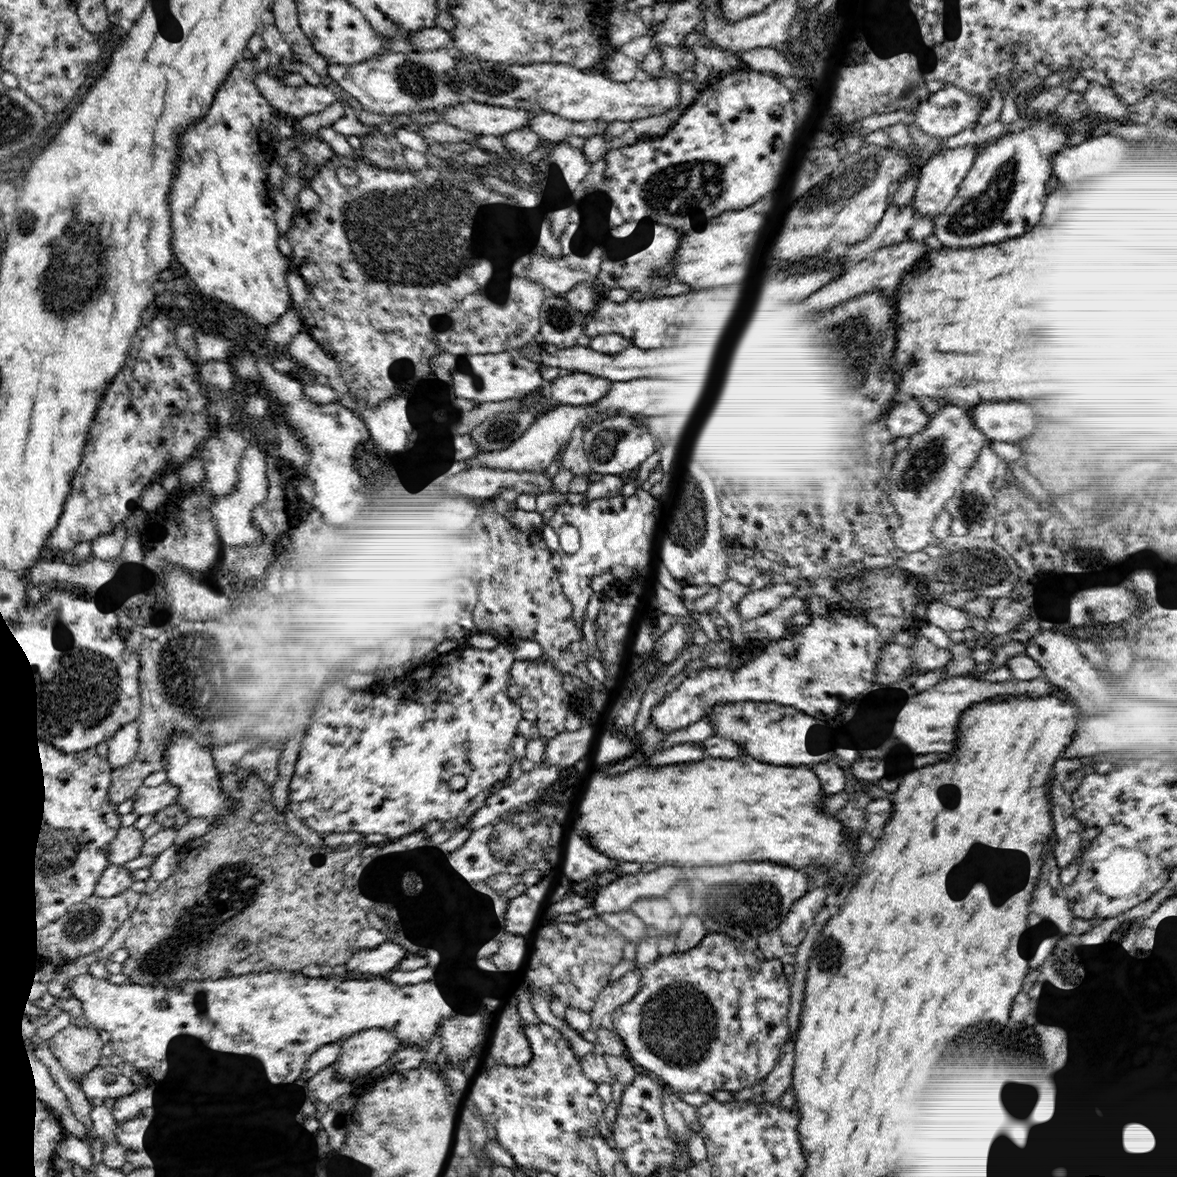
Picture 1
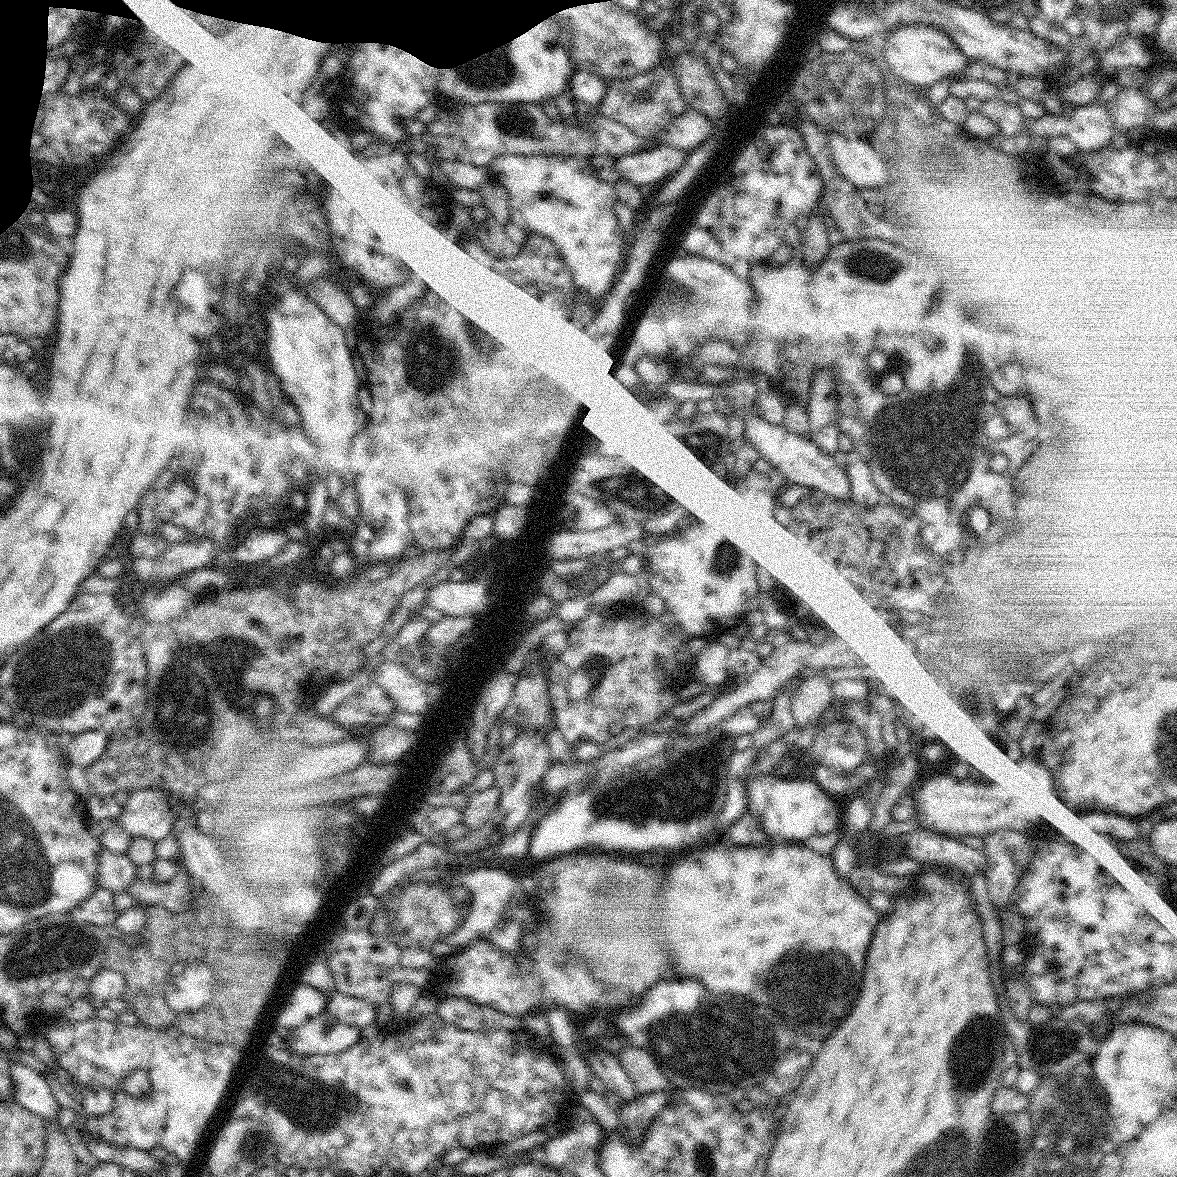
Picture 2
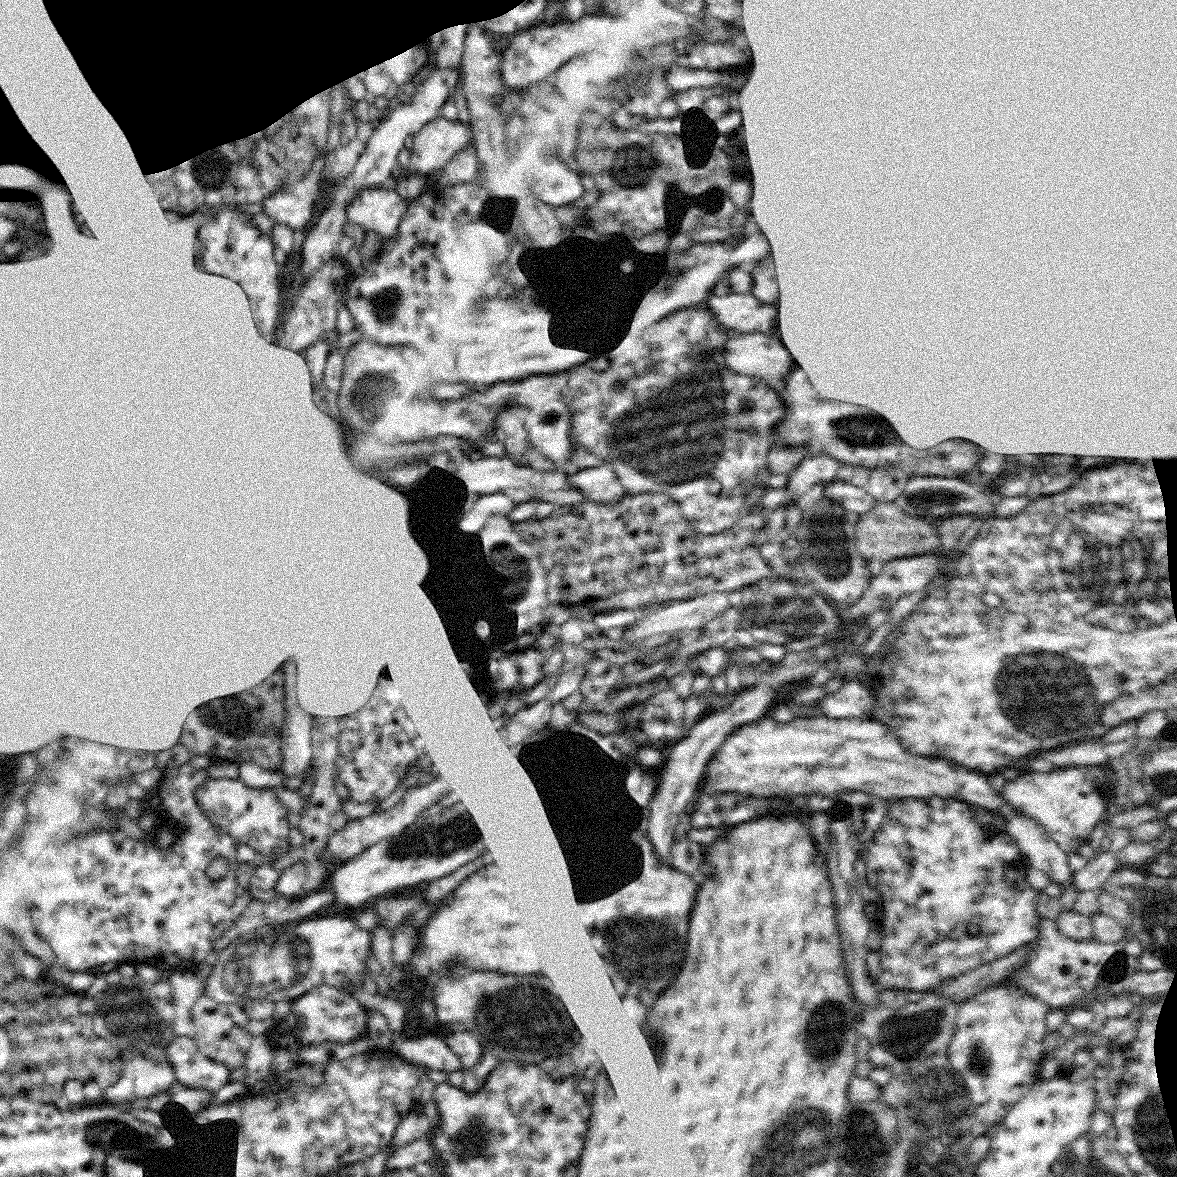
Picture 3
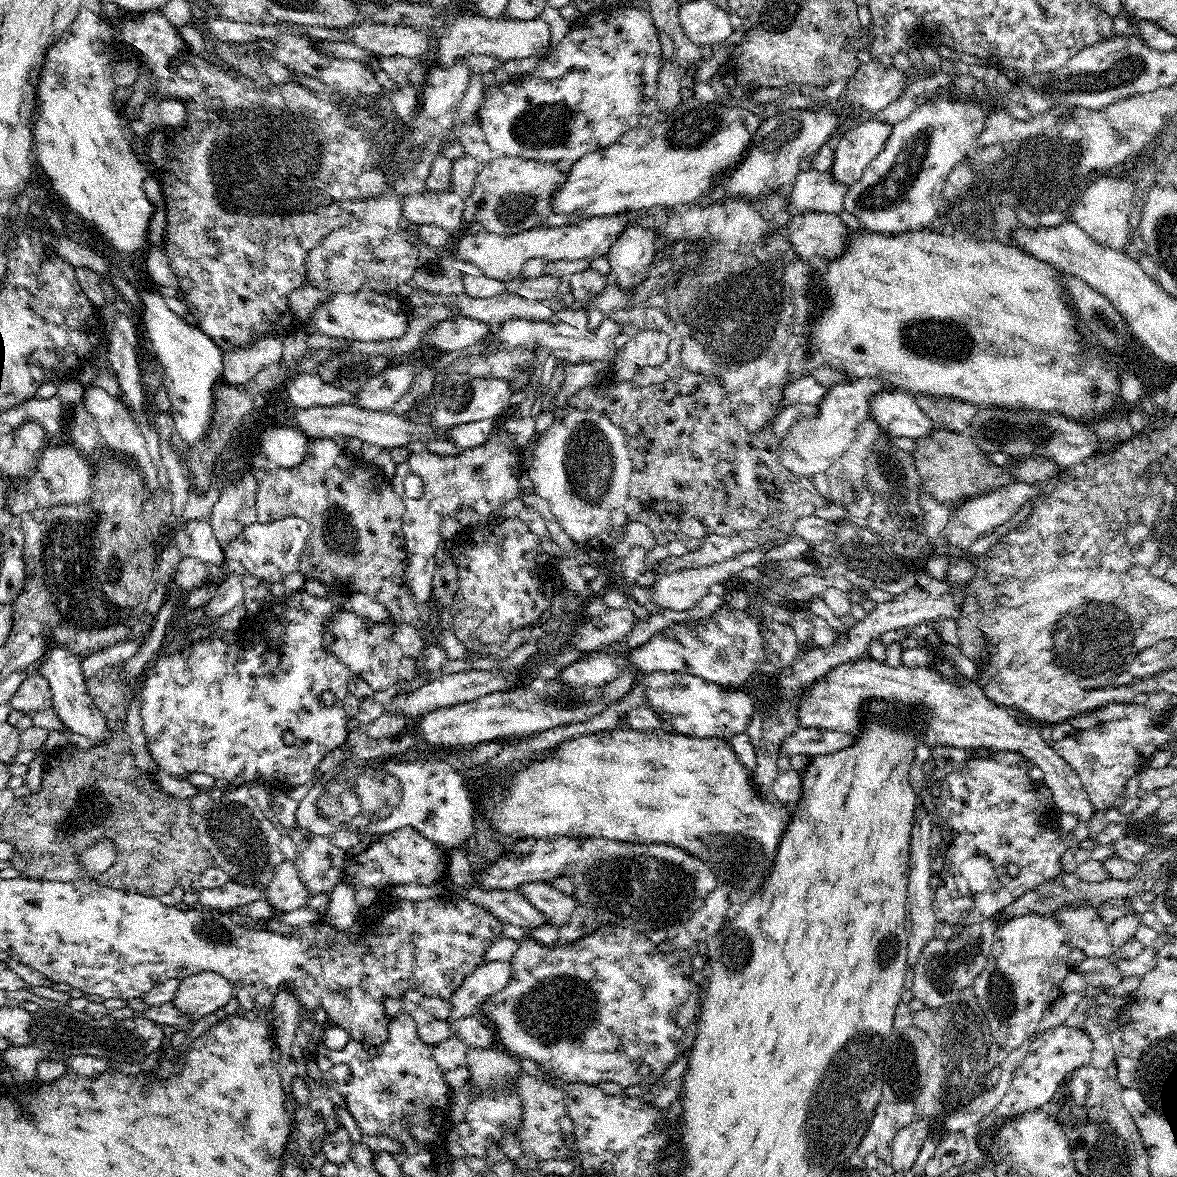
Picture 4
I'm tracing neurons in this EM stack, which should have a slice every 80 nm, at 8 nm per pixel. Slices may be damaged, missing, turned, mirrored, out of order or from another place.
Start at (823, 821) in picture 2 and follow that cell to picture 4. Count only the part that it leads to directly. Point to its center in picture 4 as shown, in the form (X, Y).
(693, 706)

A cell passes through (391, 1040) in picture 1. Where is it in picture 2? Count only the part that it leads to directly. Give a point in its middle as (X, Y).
(238, 1149)

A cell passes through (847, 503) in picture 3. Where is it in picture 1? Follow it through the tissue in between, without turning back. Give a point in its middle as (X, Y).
(1005, 421)

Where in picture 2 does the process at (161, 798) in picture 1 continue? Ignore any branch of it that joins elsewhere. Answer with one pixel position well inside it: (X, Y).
(146, 816)

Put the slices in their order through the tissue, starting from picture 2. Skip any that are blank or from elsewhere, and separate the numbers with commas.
2, 3, 4, 1

